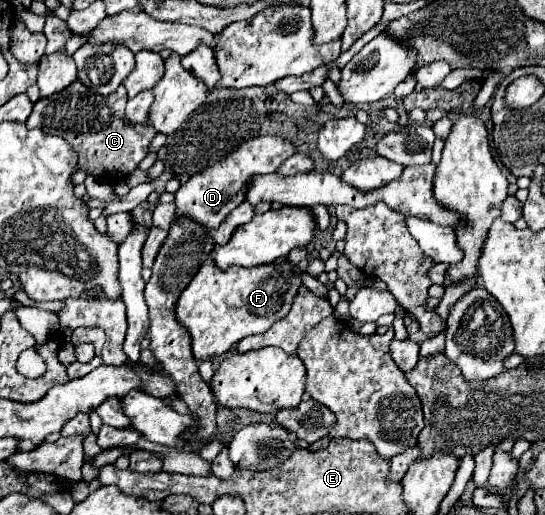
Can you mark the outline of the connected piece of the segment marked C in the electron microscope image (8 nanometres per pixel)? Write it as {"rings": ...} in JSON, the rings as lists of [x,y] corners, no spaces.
{"rings":[[[74,81],[64,91],[50,95],[46,99],[38,99],[26,125],[28,129],[44,127],[48,133],[64,137],[78,153],[80,169],[88,171],[88,175],[110,181],[124,181],[148,155],[148,145],[154,139],[154,129],[126,123],[126,101],[128,97],[122,85],[114,93],[104,97],[84,87],[80,81]]]}

